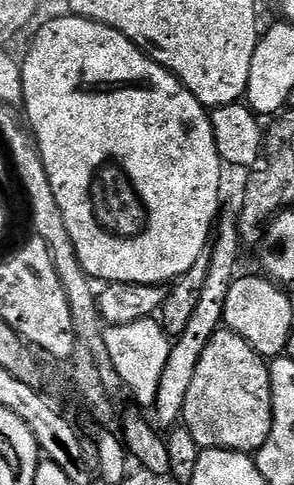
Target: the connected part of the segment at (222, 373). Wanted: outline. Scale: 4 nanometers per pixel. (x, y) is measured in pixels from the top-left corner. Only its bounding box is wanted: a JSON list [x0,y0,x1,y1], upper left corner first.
[181,329,272,453]

